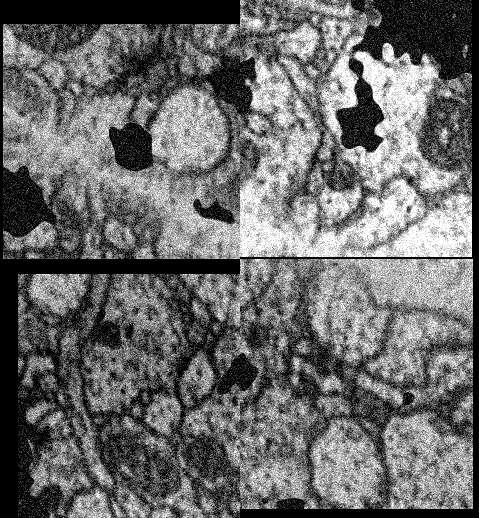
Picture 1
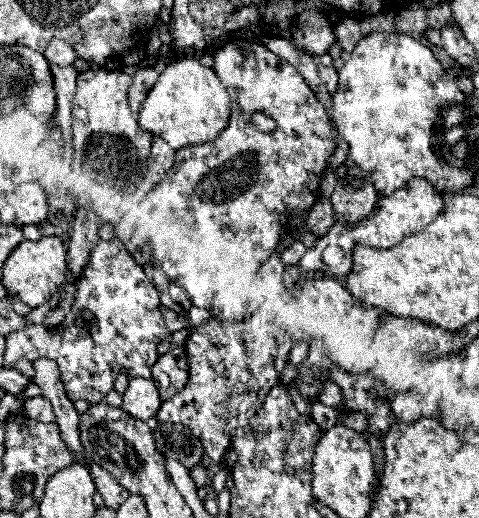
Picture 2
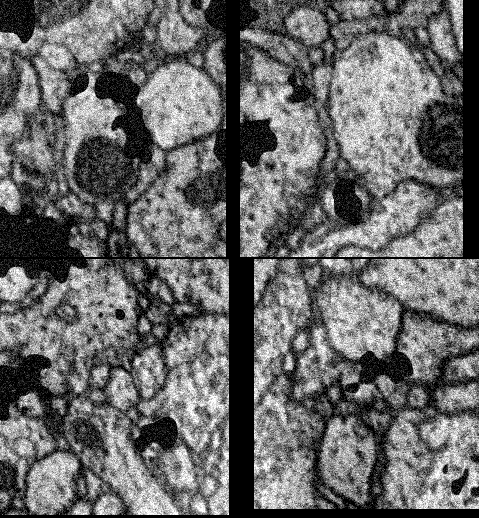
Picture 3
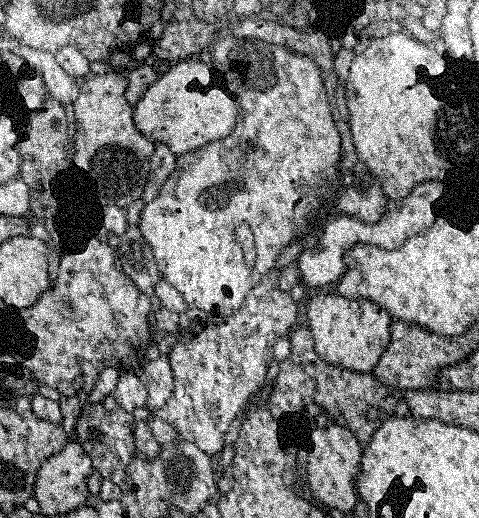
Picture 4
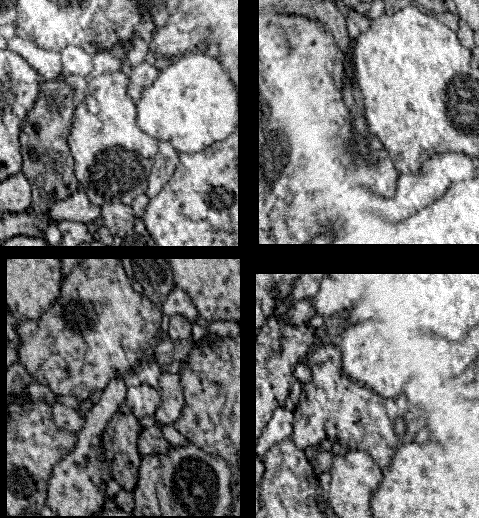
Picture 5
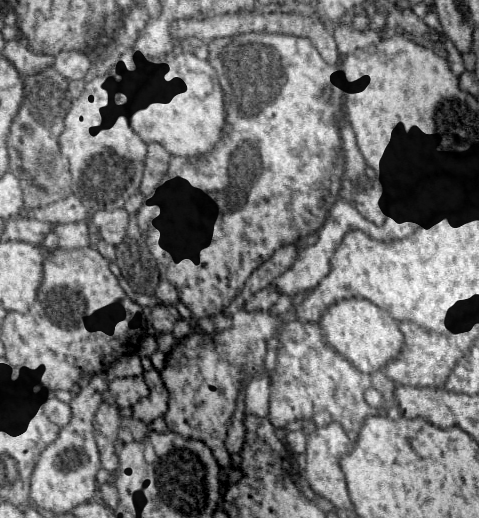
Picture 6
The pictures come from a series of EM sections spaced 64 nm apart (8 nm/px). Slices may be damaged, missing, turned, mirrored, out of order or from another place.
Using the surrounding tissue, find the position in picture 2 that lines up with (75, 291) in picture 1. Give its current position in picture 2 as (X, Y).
(53, 276)

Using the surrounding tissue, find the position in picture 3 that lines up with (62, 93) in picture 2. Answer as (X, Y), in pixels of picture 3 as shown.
(55, 95)

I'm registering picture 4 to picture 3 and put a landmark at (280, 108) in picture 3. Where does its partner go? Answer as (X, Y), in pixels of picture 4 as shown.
(296, 110)

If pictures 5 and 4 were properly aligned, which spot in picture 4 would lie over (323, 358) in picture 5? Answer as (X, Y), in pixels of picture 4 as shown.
(300, 333)

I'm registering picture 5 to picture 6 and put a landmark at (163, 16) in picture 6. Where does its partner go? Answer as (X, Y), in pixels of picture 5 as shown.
(170, 12)

